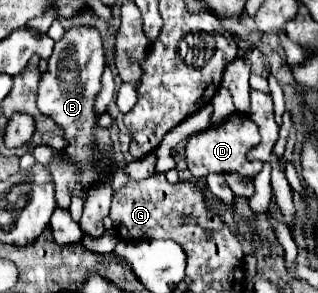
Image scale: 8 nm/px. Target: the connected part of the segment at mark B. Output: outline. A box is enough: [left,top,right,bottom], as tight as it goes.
[37,26,115,208]

